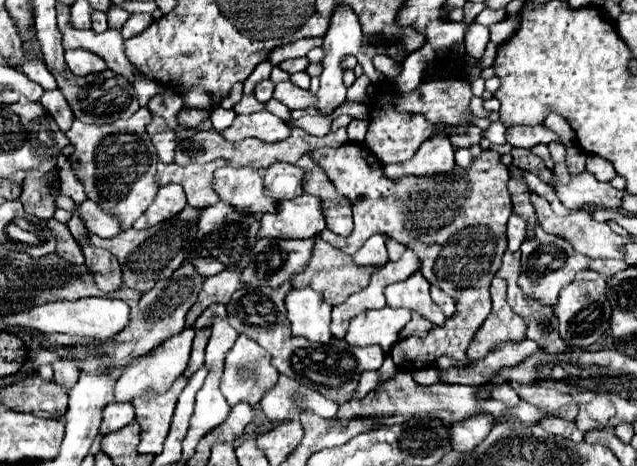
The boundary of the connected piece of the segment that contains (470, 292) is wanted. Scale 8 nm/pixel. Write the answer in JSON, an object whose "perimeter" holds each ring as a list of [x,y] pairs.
{"perimeter":[[[349,142],[349,144],[343,144],[339,148],[319,148],[313,152],[313,158],[327,172],[327,176],[331,178],[331,182],[335,184],[339,194],[343,194],[345,198],[351,200],[353,220],[355,220],[355,228],[347,238],[338,236],[329,229],[324,229],[320,233],[320,237],[322,236],[322,239],[333,247],[343,250],[345,254],[355,254],[357,248],[361,248],[361,244],[373,234],[383,234],[383,236],[395,238],[397,242],[411,246],[411,248],[415,248],[415,252],[419,252],[419,256],[423,260],[421,274],[431,284],[439,286],[443,292],[447,292],[457,304],[457,310],[447,320],[445,328],[433,326],[425,338],[413,336],[413,338],[399,340],[391,348],[391,358],[393,358],[395,366],[403,372],[415,372],[419,368],[435,364],[435,360],[439,356],[449,356],[457,362],[471,364],[471,360],[467,358],[467,348],[491,312],[489,284],[491,284],[495,272],[499,270],[503,252],[507,250],[505,230],[507,230],[509,214],[513,212],[511,194],[507,190],[509,170],[505,164],[499,162],[501,156],[497,152],[483,152],[481,156],[475,158],[475,162],[469,170],[453,168],[447,176],[437,176],[437,178],[411,178],[409,176],[409,178],[403,178],[399,182],[391,182],[383,176],[381,162],[375,158],[375,154],[369,148],[365,148],[365,144],[351,144]]]}

